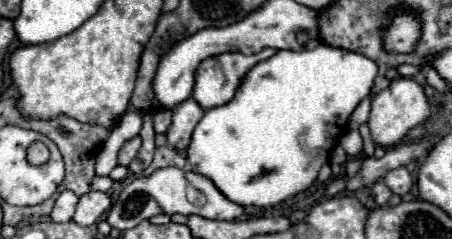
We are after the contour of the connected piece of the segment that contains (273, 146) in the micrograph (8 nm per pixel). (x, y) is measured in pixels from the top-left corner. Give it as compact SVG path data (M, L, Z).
M319 44L317 48L303 52L279 50L275 56L255 64L245 74L233 100L203 114L191 136L193 148L191 144L187 148L193 172L211 178L221 192L227 192L231 184L245 184L271 170L285 166L309 166L313 162L325 164L337 136L347 128L347 118L357 104L371 94L375 76L377 64L373 60L357 56L357 52L345 52L343 48Z

